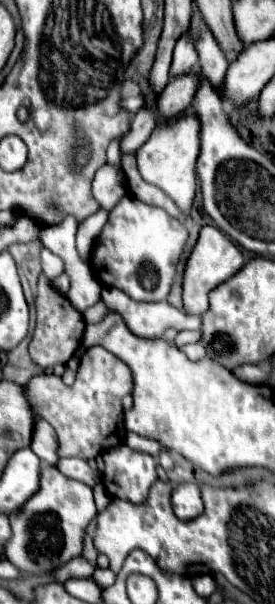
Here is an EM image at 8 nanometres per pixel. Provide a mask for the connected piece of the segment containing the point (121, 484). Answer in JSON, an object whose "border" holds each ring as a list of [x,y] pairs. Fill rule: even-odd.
{"border":[[[112,447],[102,455],[102,481],[110,497],[120,497],[130,503],[144,503],[156,475],[156,459],[126,447]]]}

